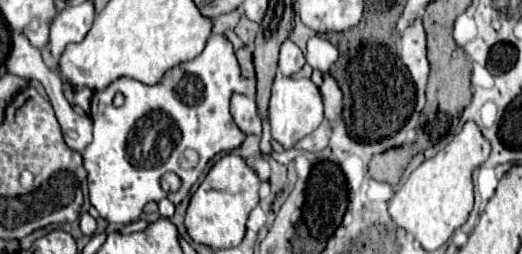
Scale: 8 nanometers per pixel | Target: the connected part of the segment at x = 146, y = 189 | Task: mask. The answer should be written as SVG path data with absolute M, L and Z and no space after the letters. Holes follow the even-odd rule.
M211 35L205 51L195 57L193 61L187 61L187 65L173 67L165 73L165 77L157 85L145 85L141 81L119 77L115 79L107 89L93 93L91 103L91 119L93 119L93 141L83 151L83 167L87 171L87 185L89 185L89 201L99 211L99 215L113 225L125 225L131 221L137 221L143 213L145 203L149 201L161 201L169 199L171 203L181 203L181 199L189 193L191 185L199 179L201 171L213 159L217 153L233 151L237 149L245 133L237 129L233 119L227 119L229 113L229 99L233 93L243 95L255 95L253 81L241 79L241 71L233 53L233 47L225 35ZM121 91L127 99L127 105L113 107L113 95ZM189 153L195 153L189 163ZM173 171L181 177L181 189L177 193L165 193L159 185L159 179L163 173Z

